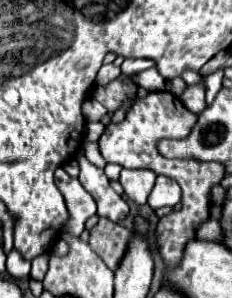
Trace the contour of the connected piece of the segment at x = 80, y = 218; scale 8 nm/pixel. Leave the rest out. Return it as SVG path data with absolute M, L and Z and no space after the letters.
M56 170L56 186L66 198L70 218L64 224L64 230L70 236L80 236L85 230L86 221L96 214L96 202L80 184L78 178L68 176L64 170Z

